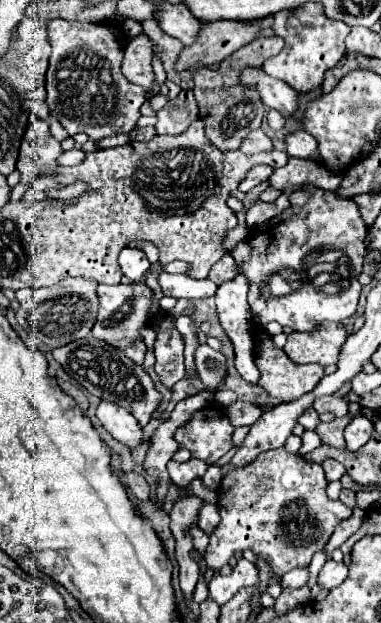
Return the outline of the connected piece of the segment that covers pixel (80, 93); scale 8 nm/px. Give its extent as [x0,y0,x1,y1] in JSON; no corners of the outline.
[46,20,146,140]

